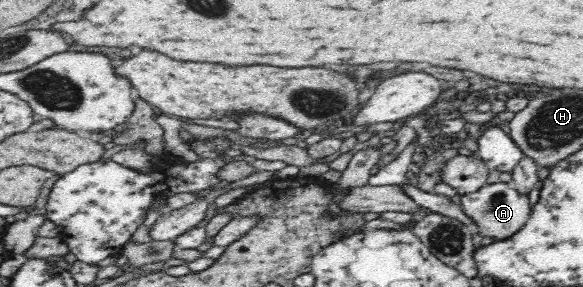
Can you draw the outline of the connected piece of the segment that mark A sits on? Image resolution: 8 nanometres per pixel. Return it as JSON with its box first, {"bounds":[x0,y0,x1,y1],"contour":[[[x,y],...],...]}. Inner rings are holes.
{"bounds":[459,181,532,240],"contour":[[[501,181],[487,184],[477,192],[460,196],[459,205],[465,214],[473,218],[479,233],[483,236],[493,236],[495,240],[505,240],[521,230],[532,211],[527,194],[519,194],[509,183]]]}

